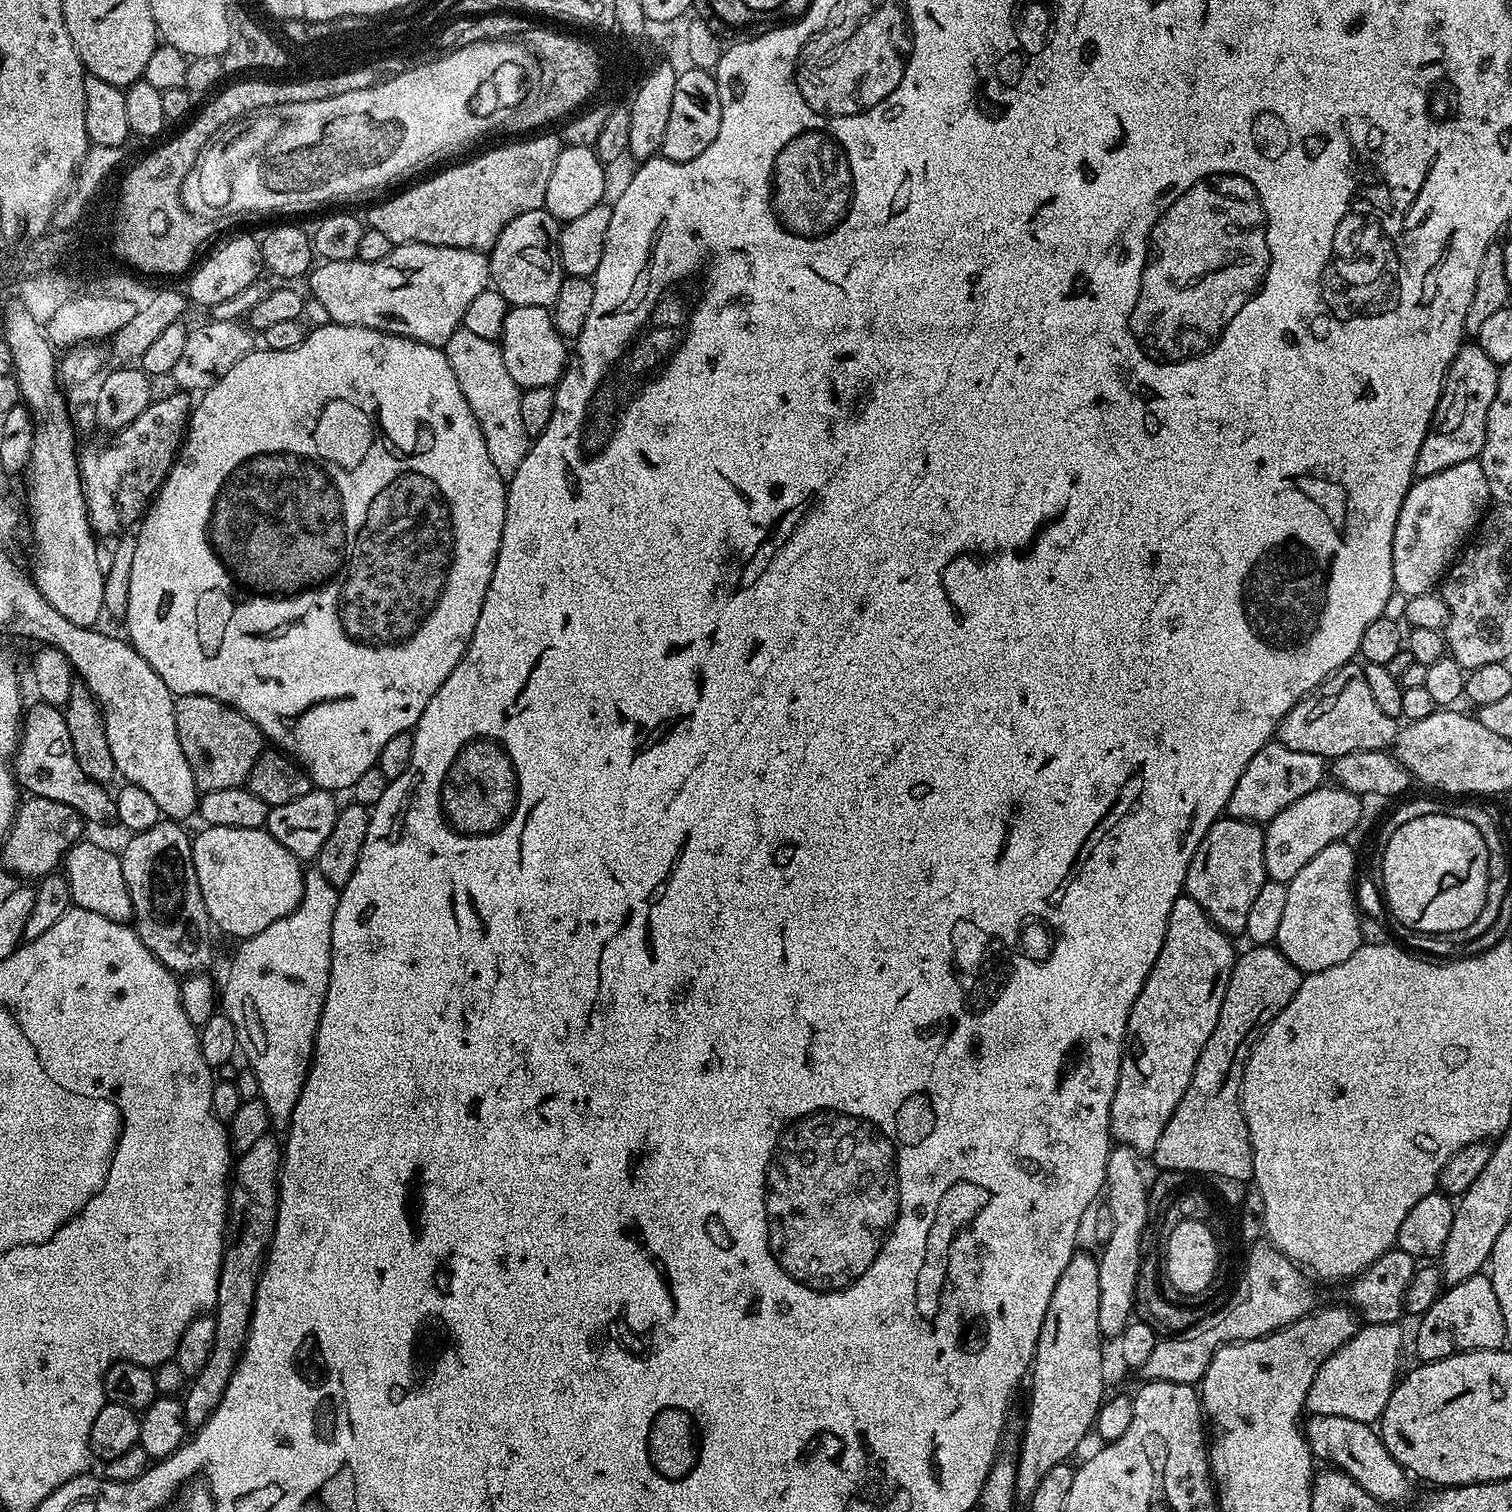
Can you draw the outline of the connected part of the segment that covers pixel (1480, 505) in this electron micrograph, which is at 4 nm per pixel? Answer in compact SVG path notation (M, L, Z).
M1479 459L1460 462L1442 470L1438 474L1419 477L1408 488L1394 526L1394 588L1404 598L1431 593L1443 581L1447 571L1459 557L1462 549L1469 543L1479 523L1490 508L1490 493L1486 474Z

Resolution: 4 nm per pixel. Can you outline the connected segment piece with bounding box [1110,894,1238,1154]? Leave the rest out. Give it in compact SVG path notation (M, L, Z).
M1181 894L1177 898L1174 902L1174 910L1170 910L1168 929L1166 930L1166 938L1164 939L1162 950L1158 954L1158 958L1154 962L1154 966L1150 970L1150 974L1134 1002L1134 1006L1130 1010L1126 1051L1124 1057L1120 1059L1118 1086L1114 1090L1114 1102L1110 1106L1110 1131L1112 1139L1116 1144L1124 1144L1125 1147L1135 1150L1137 1154L1151 1154L1158 1146L1158 1138L1162 1138L1162 1130L1166 1130L1166 1122L1170 1122L1170 1114L1174 1114L1178 1102L1182 1102L1182 1094L1186 1094L1186 1086L1190 1086L1190 1078L1194 1074L1194 1066L1198 1062L1198 1054L1202 1054L1202 1046L1206 1046L1206 1038L1210 1038L1210 1034L1214 1034L1214 1026L1218 1022L1218 1014L1222 1010L1222 998L1226 994L1226 986L1230 982L1232 968L1236 965L1238 948L1235 948L1232 944L1235 944L1233 937L1221 930L1208 917L1206 910L1202 910L1202 906L1198 906L1198 902L1194 902L1194 898L1190 898L1186 894Z

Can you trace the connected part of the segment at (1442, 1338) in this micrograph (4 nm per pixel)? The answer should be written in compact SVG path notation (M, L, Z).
M1477 1274L1466 1278L1466 1282L1445 1287L1440 1297L1419 1317L1416 1328L1416 1360L1427 1362L1441 1360L1453 1356L1455 1352L1477 1352L1487 1348L1503 1349L1505 1347L1504 1335L1506 1322L1502 1322L1502 1306L1498 1306L1498 1294L1494 1294L1494 1286L1487 1275Z

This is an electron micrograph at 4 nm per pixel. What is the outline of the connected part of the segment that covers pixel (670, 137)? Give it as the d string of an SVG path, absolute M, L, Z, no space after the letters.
M696 67L677 75L674 103L670 105L670 119L666 122L666 135L662 137L659 155L674 162L690 162L690 158L698 158L698 154L714 142L718 122L722 122L722 102L715 75Z

